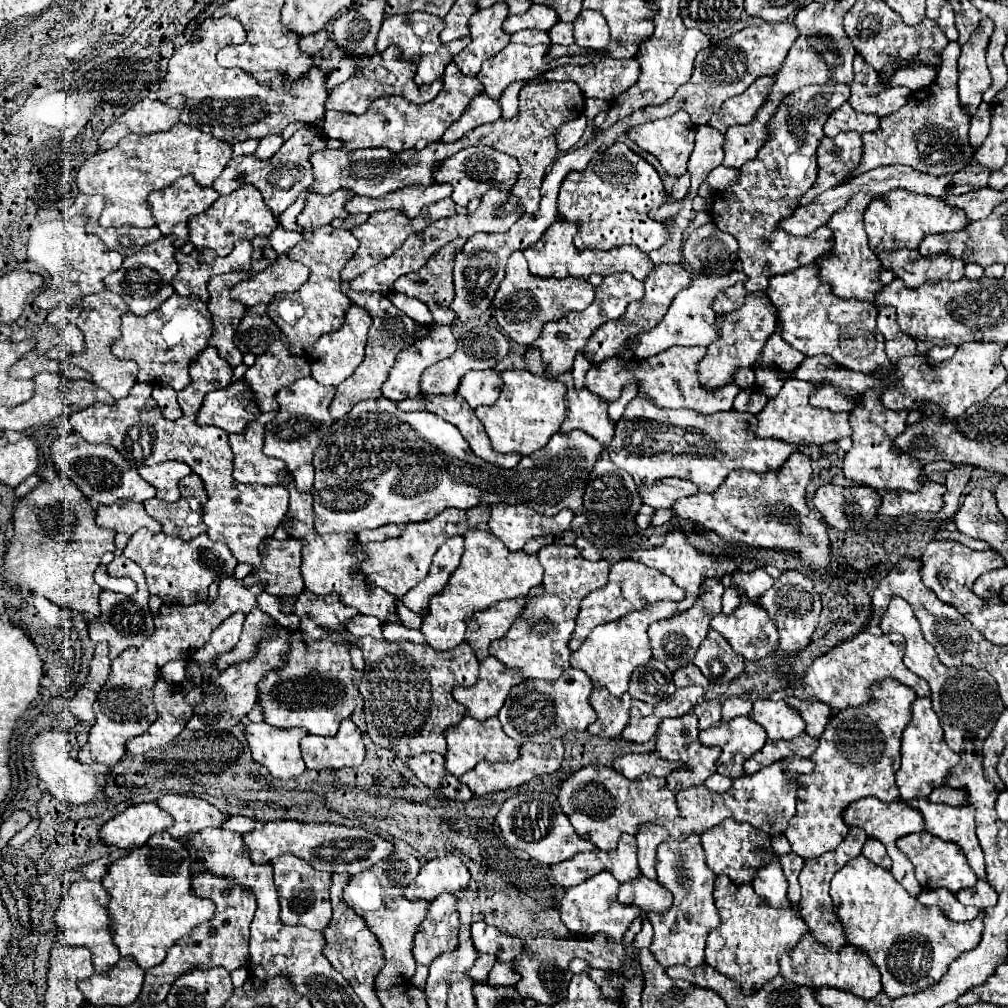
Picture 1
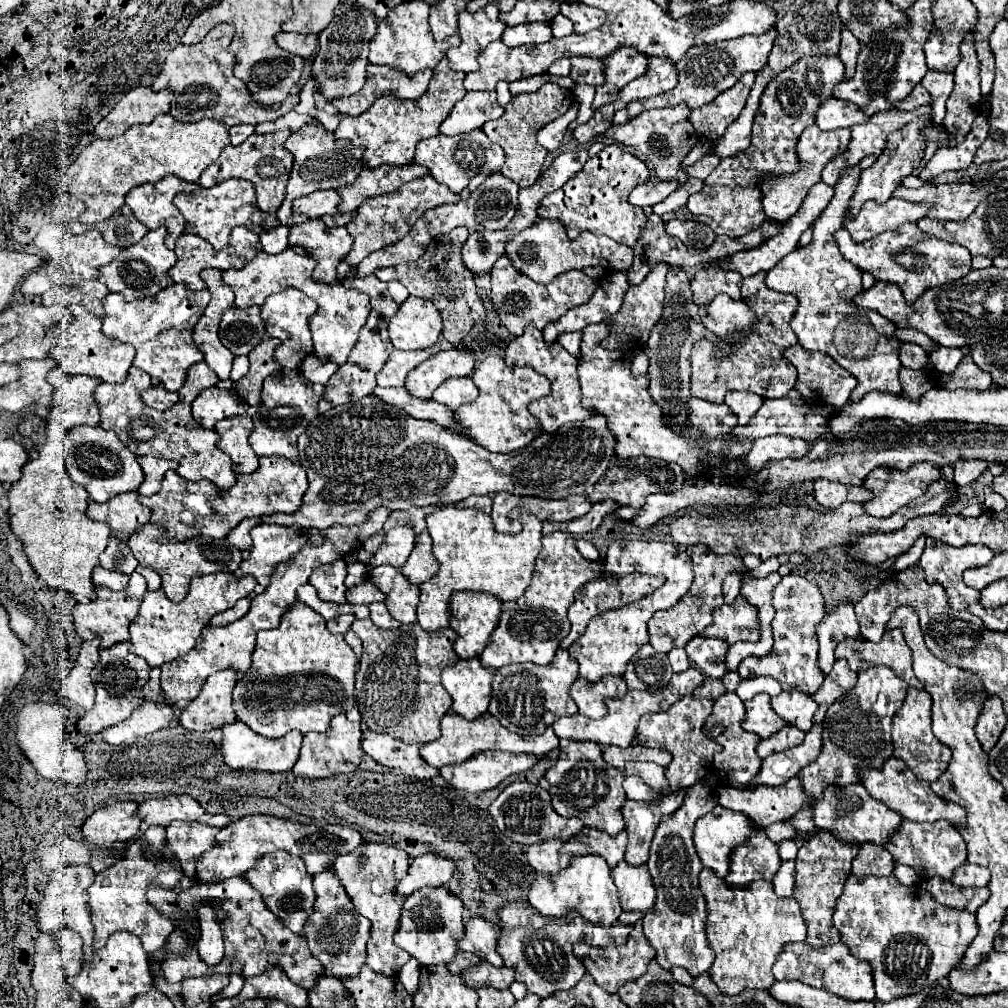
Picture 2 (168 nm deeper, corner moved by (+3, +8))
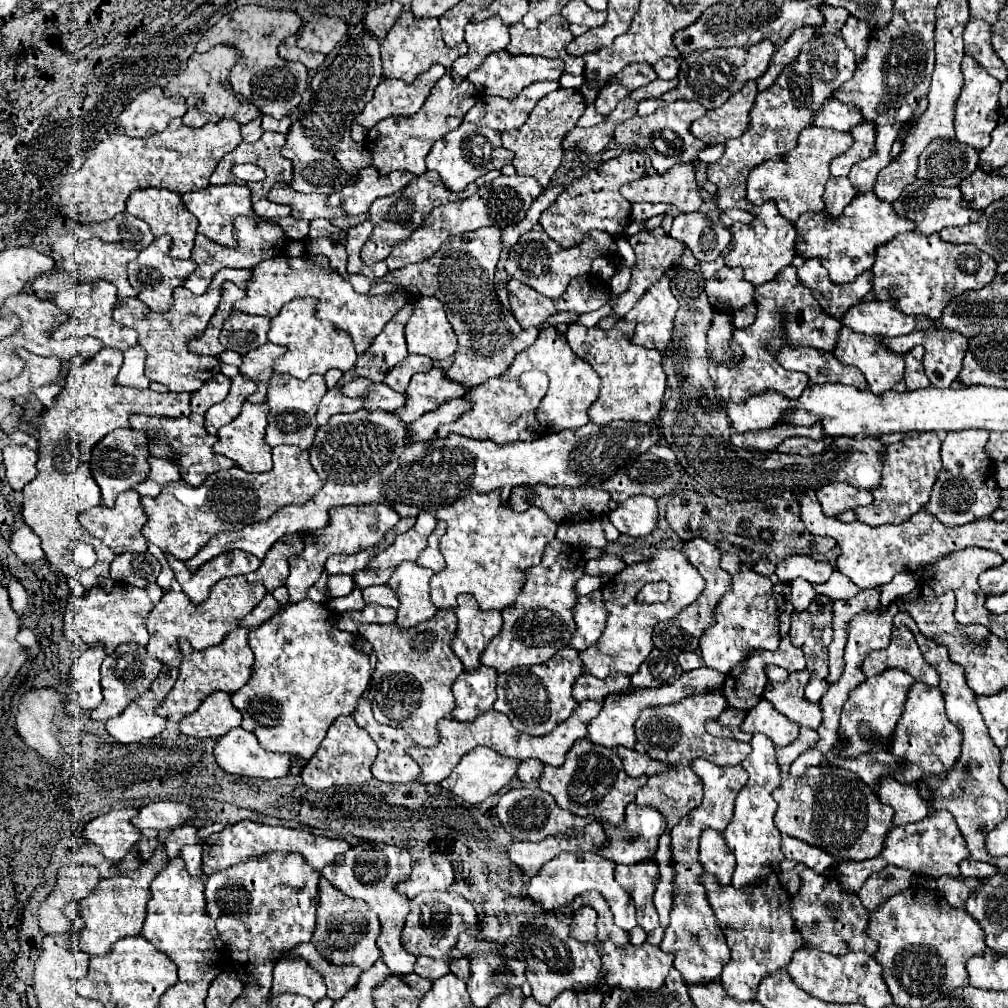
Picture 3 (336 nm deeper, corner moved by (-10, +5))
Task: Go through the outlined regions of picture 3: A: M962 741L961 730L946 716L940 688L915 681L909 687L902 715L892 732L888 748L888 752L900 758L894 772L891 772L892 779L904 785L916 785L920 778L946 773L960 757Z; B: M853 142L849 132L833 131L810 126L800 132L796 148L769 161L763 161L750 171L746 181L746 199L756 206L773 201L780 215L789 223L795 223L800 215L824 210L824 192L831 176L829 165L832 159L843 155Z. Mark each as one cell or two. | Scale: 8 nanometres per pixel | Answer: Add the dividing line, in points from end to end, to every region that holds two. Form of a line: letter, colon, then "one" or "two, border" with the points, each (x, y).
A: one
B: one

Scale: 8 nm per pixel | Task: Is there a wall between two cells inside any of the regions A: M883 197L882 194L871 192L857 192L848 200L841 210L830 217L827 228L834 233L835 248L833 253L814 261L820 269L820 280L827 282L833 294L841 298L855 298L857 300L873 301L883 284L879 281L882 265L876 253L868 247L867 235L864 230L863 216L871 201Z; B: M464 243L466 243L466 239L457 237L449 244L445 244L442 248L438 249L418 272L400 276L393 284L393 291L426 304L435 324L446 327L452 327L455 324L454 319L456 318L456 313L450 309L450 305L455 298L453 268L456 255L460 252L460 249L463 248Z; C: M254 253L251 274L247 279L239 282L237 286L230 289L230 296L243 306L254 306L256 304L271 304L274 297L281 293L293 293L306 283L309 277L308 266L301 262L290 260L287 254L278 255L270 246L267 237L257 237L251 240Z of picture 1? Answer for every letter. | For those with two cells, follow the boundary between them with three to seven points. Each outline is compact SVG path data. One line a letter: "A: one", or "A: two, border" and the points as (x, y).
A: one
B: one
C: two, border (279, 255), (272, 263), (251, 274)

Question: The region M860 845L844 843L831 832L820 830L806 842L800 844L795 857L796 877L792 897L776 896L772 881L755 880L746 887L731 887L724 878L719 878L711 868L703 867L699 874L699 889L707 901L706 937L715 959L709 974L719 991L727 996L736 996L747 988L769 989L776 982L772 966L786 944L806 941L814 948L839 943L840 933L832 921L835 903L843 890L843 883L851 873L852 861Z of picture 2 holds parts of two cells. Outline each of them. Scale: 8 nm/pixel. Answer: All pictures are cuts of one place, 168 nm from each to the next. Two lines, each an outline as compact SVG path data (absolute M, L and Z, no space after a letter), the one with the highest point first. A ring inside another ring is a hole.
M820 830L806 842L800 844L795 857L796 877L795 898L801 907L801 914L807 926L805 941L814 948L839 943L840 933L832 921L835 903L843 890L843 883L851 873L852 861L859 851L860 845L844 843L836 839L831 832Z
M703 867L699 874L699 889L707 901L706 937L715 959L709 974L719 991L727 996L736 996L747 988L769 989L776 982L772 966L786 944L805 941L807 926L801 907L795 898L776 896L772 881L755 880L746 887L731 887L724 878L719 878L711 868Z

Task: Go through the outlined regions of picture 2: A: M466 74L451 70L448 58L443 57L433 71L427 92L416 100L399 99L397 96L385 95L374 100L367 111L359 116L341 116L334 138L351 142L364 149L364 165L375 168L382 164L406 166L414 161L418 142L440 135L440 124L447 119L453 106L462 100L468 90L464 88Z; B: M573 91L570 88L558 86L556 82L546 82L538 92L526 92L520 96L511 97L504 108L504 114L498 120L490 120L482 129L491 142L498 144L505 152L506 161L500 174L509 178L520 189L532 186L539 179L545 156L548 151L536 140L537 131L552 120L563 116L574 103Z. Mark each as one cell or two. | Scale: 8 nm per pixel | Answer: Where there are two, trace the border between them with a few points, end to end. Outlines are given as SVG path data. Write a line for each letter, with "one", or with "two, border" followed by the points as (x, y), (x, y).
A: one
B: one

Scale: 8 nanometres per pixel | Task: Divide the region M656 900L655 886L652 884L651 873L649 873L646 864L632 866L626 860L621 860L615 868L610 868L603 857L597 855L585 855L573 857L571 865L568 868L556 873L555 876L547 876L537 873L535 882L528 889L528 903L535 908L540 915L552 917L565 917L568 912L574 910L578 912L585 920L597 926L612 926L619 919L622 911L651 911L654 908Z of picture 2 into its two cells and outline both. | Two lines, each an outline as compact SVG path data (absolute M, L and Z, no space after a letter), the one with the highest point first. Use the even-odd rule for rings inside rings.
M597 855L573 857L571 865L555 876L537 873L535 882L528 889L528 903L543 916L565 917L574 910L591 924L602 927L612 926L622 914L611 868L603 857Z
M621 860L611 869L622 911L651 911L656 900L655 886L646 864L632 866Z

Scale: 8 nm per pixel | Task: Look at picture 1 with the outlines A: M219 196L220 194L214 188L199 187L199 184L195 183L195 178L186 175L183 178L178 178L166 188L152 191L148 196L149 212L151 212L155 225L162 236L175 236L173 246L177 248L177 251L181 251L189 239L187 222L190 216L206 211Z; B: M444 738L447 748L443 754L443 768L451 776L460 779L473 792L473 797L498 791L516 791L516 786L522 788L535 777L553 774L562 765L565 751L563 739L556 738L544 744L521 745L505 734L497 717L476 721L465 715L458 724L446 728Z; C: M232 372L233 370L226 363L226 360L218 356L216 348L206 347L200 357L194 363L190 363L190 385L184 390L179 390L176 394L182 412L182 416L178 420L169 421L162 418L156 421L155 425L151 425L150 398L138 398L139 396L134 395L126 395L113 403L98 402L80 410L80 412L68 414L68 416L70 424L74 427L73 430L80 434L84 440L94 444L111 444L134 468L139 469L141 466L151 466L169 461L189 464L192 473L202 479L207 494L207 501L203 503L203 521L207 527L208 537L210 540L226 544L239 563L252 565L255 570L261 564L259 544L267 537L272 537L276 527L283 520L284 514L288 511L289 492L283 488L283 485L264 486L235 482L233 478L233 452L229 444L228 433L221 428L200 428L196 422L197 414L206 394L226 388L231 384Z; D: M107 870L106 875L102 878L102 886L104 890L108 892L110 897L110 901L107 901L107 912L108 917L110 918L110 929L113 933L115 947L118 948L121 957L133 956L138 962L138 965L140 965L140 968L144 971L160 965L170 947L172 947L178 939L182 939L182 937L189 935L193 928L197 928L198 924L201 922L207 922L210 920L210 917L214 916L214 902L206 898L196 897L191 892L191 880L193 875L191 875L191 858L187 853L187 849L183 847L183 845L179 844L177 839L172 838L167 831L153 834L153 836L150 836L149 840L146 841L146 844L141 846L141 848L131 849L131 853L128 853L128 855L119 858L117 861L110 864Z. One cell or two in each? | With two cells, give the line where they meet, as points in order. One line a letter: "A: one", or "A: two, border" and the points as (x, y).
A: one
B: two, border (521, 745), (520, 755), (515, 759), (503, 762), (481, 760), (458, 778)
C: one
D: one

